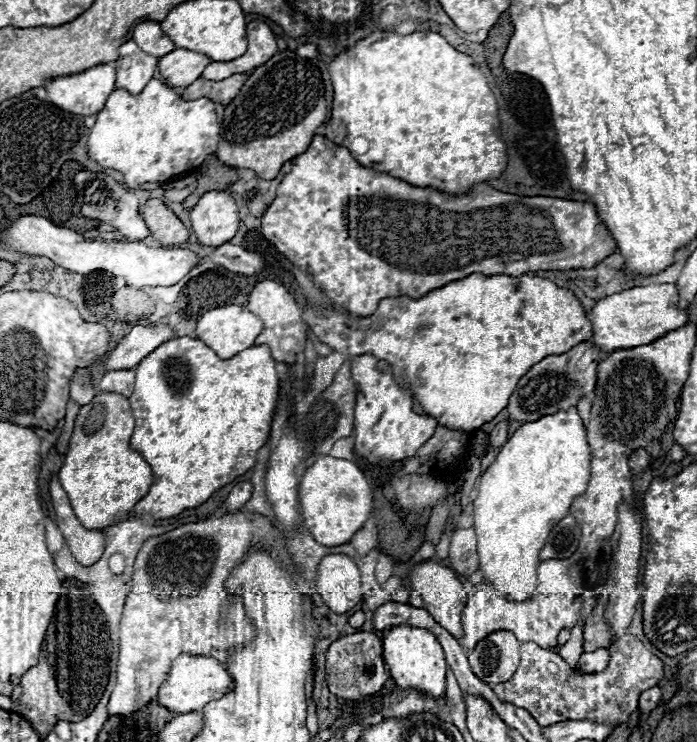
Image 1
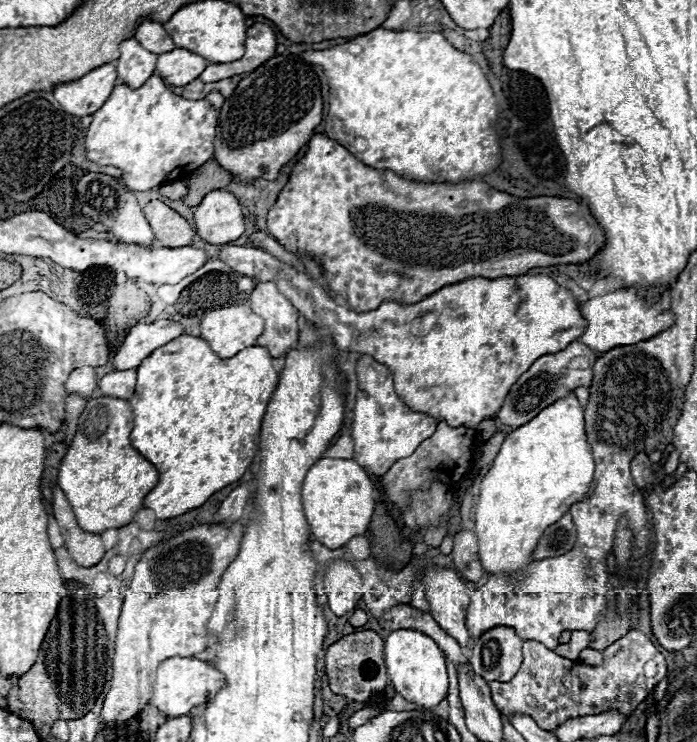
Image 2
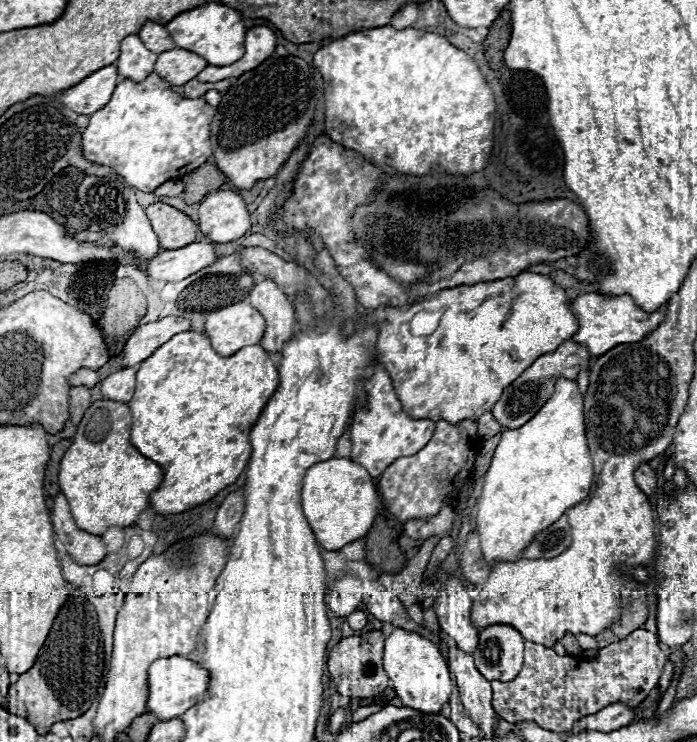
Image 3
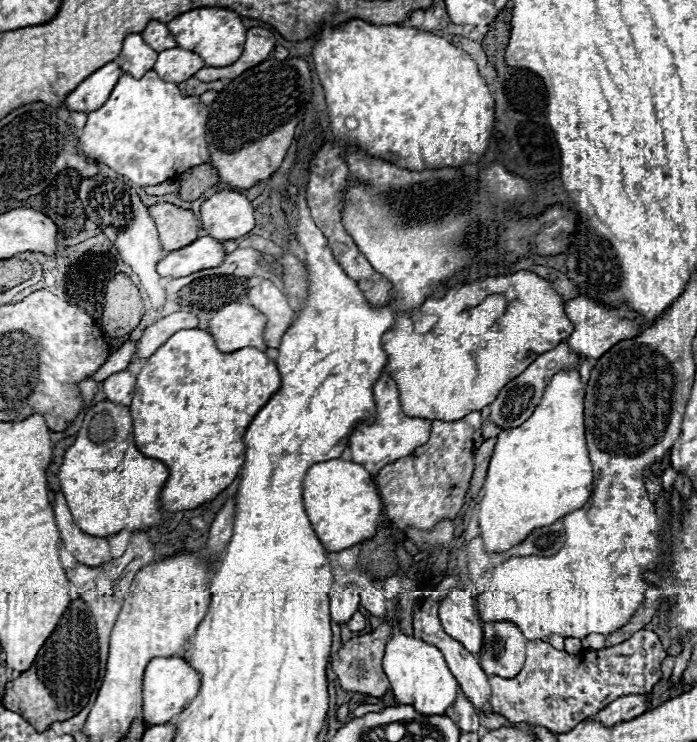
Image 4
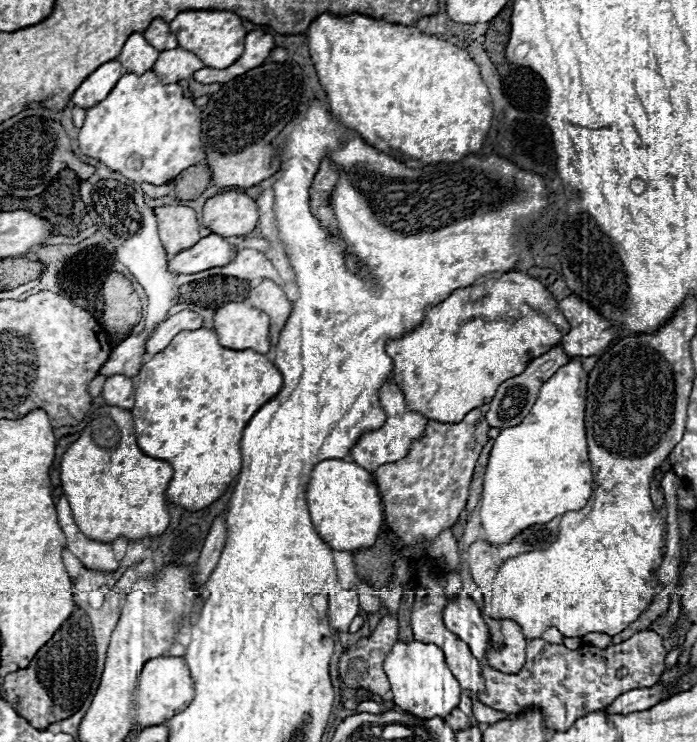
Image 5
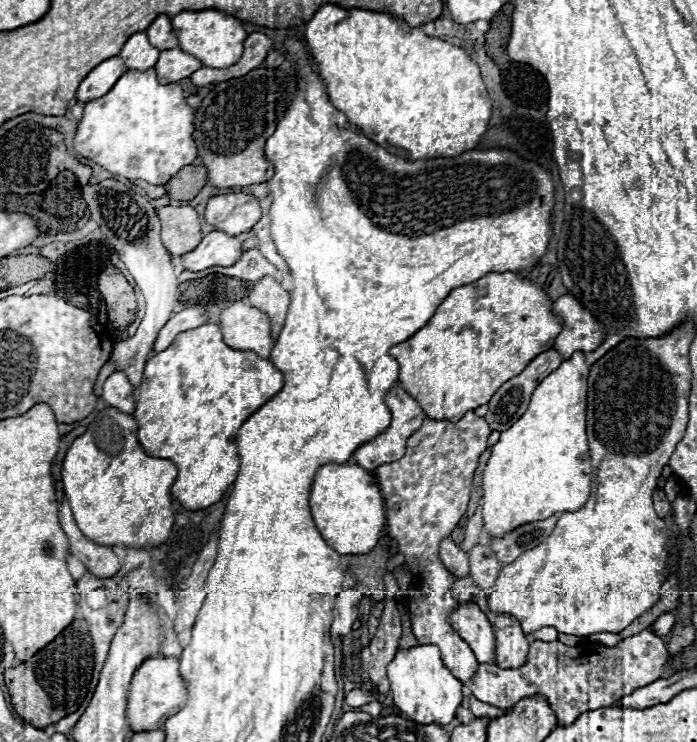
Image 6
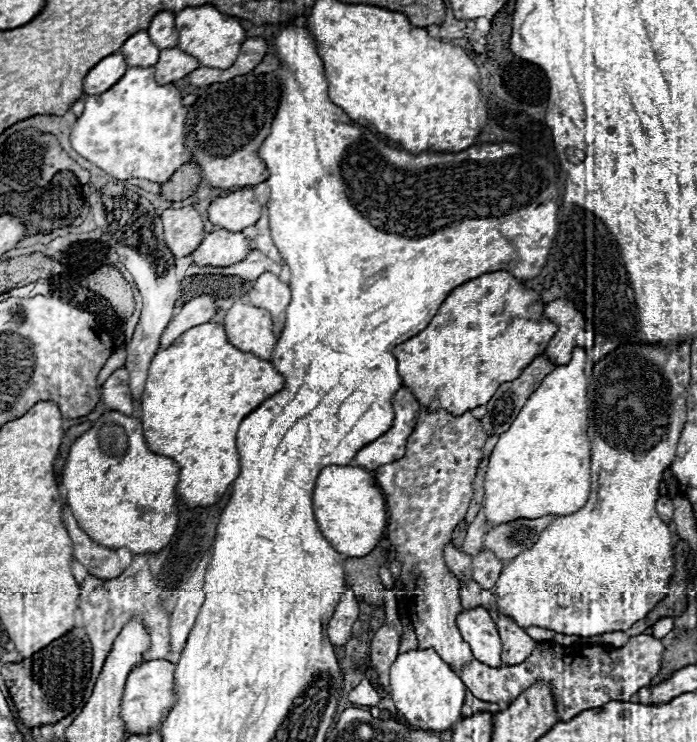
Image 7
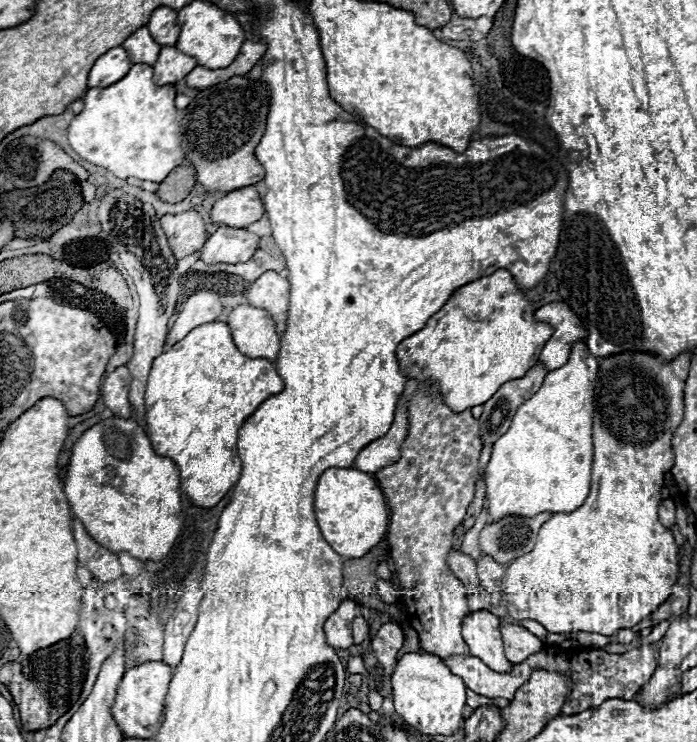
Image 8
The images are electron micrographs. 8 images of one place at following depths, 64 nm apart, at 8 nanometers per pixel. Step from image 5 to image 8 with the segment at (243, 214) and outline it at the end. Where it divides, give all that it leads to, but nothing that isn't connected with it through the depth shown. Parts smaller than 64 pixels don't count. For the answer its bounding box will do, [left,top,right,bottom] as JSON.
[212,186,264,228]

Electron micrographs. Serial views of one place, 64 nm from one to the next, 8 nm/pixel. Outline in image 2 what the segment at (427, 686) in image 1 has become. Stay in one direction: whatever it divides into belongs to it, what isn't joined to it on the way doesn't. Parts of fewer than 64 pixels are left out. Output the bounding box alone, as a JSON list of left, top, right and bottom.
[384,628,448,708]

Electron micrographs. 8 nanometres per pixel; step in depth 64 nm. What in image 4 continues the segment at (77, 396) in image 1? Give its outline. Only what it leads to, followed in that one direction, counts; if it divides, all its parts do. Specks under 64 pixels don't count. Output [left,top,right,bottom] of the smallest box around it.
[90,340,134,382]

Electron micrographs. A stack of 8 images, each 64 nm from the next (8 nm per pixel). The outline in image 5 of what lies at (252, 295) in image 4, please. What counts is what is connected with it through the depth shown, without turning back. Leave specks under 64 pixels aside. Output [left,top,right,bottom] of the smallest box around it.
[248,280,292,346]

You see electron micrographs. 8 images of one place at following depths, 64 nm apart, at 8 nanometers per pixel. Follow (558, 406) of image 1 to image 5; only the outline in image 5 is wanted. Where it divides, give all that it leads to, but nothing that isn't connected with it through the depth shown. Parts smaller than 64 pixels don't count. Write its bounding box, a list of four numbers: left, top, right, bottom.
[486,346,572,430]

